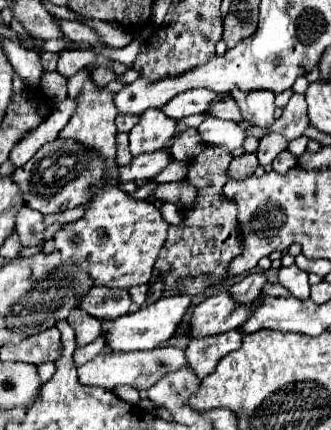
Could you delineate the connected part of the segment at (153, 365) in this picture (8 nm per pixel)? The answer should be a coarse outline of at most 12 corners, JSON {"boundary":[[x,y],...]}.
{"boundary":[[182,348],[114,352],[78,366],[86,386],[148,390],[186,364]]}

